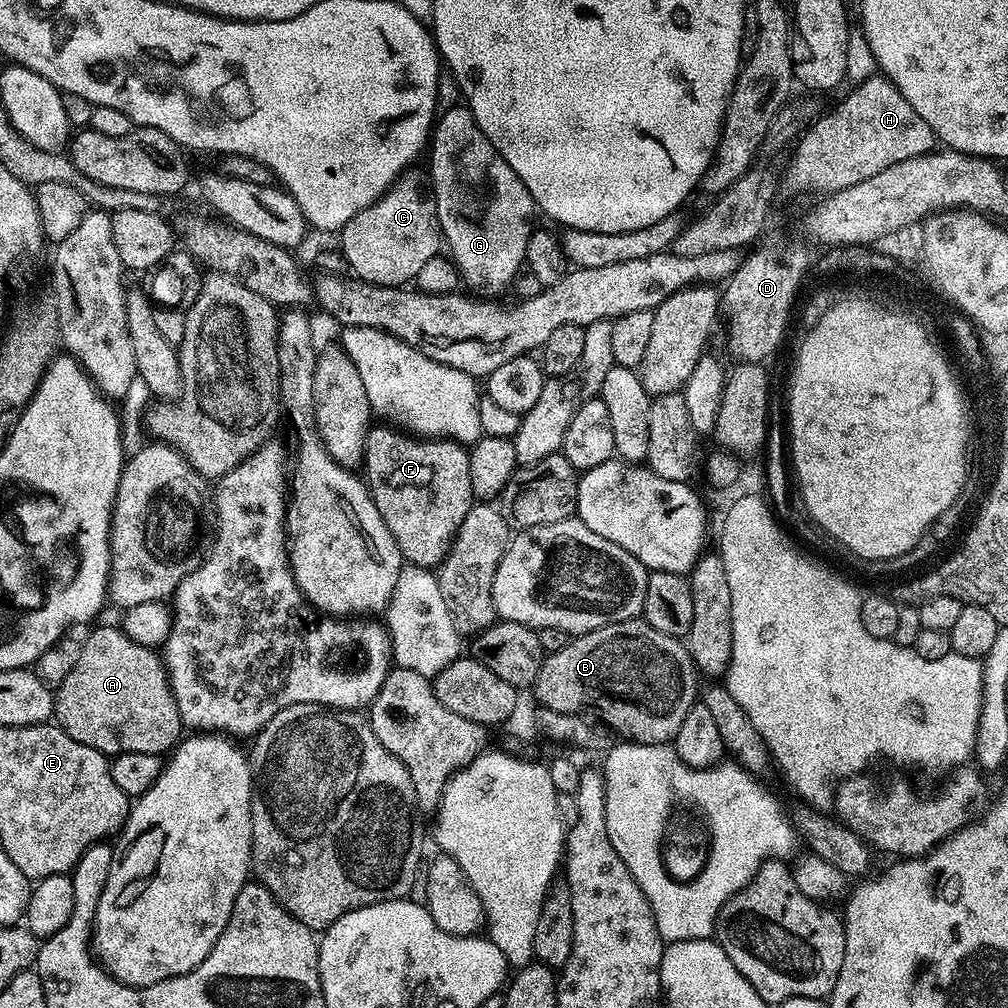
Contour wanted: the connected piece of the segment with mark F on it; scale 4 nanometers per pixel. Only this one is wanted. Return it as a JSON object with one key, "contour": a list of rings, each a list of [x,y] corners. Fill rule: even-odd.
{"contour":[[[369,427],[364,438],[362,472],[366,477],[368,491],[372,493],[374,506],[378,506],[378,514],[382,514],[382,522],[386,522],[390,534],[394,534],[394,542],[398,542],[401,557],[409,565],[432,570],[445,557],[453,536],[467,512],[473,508],[474,497],[470,482],[469,449],[447,438],[420,439],[424,440],[415,440],[414,437],[407,436],[404,432],[395,432],[392,428]]]}

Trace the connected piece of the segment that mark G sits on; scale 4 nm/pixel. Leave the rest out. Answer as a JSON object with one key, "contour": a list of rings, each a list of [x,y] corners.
{"contour":[[[459,106],[460,108],[448,108],[439,113],[438,119],[435,121],[430,137],[430,153],[432,152],[432,196],[434,201],[434,211],[436,213],[436,222],[440,225],[440,231],[443,239],[446,241],[446,248],[452,251],[450,254],[451,263],[458,269],[459,275],[468,284],[473,284],[476,288],[500,288],[507,280],[515,281],[518,273],[516,271],[522,268],[525,263],[524,251],[526,250],[528,236],[534,231],[533,225],[528,225],[528,219],[534,213],[534,201],[532,195],[524,189],[524,183],[518,178],[518,174],[514,174],[514,170],[507,162],[500,157],[495,146],[486,138],[486,134],[478,126],[478,122],[472,117],[472,111],[467,106]]]}

